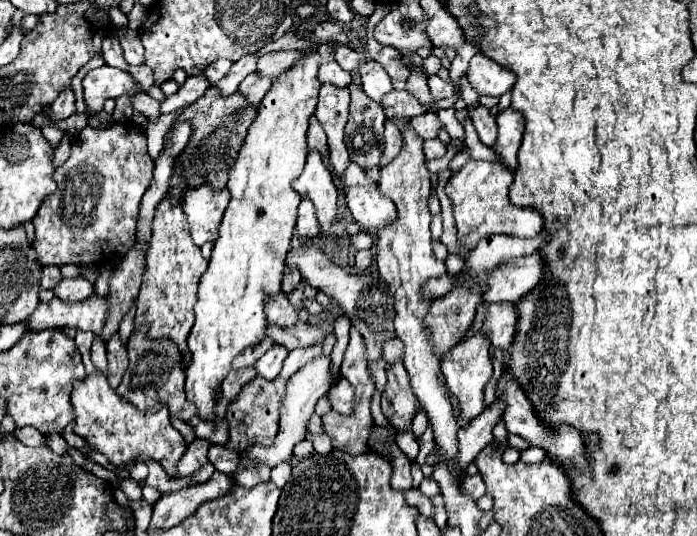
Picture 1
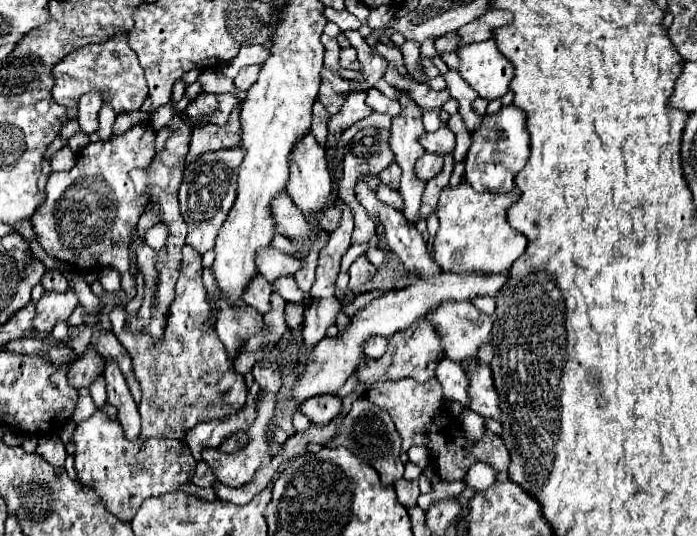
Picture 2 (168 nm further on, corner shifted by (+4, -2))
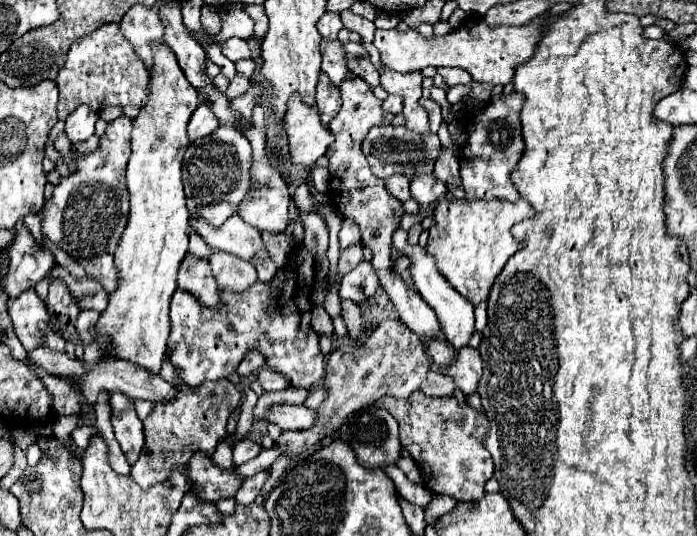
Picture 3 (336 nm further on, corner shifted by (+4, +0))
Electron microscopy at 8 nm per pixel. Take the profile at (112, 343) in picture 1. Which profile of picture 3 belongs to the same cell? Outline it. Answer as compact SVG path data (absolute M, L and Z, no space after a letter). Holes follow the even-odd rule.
M113 392L109 402L111 402L111 410L113 410L115 438L121 444L121 450L123 450L127 462L135 464L141 454L145 438L143 438L141 420L135 414L133 400L129 396L125 396L123 392Z

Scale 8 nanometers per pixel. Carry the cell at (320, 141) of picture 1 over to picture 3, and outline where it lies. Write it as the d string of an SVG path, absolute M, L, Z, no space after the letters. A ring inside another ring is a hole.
M321 72L319 84L317 84L317 108L319 108L319 118L321 118L321 124L323 124L323 126L327 126L329 120L339 112L339 106L341 106L341 94L339 94L339 88L333 88L333 84L329 84L329 78L323 76L323 72Z

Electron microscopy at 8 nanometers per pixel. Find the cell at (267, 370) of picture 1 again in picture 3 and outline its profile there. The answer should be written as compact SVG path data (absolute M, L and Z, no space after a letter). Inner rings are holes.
M263 366L259 372L257 372L257 380L259 384L263 386L263 390L271 392L271 390L281 390L281 388L287 388L289 382L285 376L281 376L279 372L271 370L269 366Z

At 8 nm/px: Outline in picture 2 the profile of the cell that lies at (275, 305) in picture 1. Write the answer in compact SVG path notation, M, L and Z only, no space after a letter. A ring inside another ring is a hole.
M259 274L259 278L253 278L253 282L249 284L249 290L245 290L245 304L265 314L271 306L269 296L271 296L271 284Z

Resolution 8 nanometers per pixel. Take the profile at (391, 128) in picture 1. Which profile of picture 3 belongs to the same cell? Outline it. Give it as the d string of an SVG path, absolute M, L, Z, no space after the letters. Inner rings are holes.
M391 174L389 178L385 178L385 188L401 202L409 198L409 178L405 174Z

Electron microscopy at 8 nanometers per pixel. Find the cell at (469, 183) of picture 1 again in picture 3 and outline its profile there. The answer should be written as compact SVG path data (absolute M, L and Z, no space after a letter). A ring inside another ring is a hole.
M441 198L433 214L435 224L429 230L427 252L435 258L437 270L447 278L449 284L469 302L479 304L489 296L489 288L493 286L507 260L519 250L519 244L511 236L511 226L525 216L533 216L533 208L523 198L517 202L497 198L475 202Z

